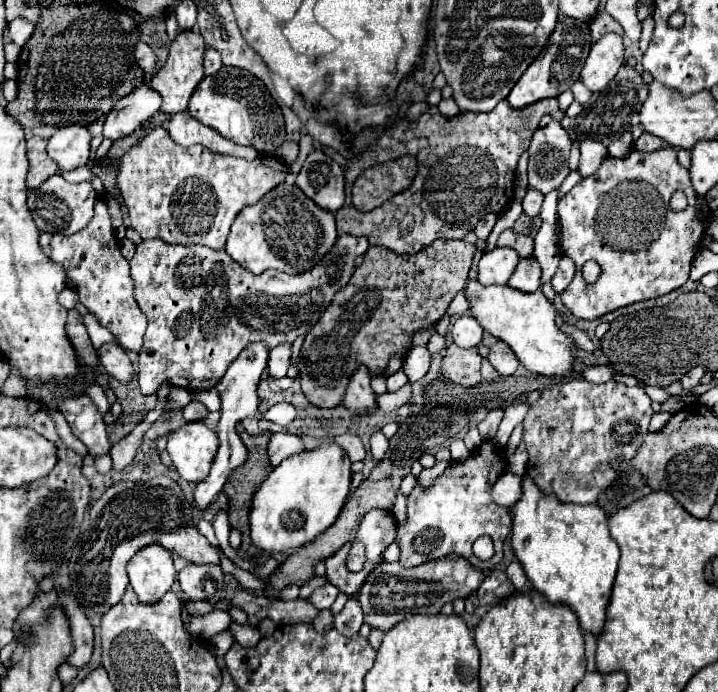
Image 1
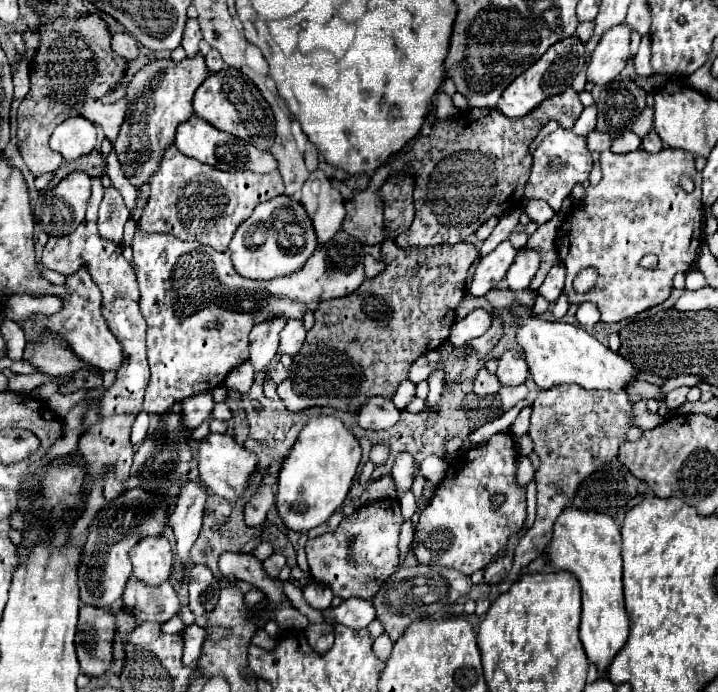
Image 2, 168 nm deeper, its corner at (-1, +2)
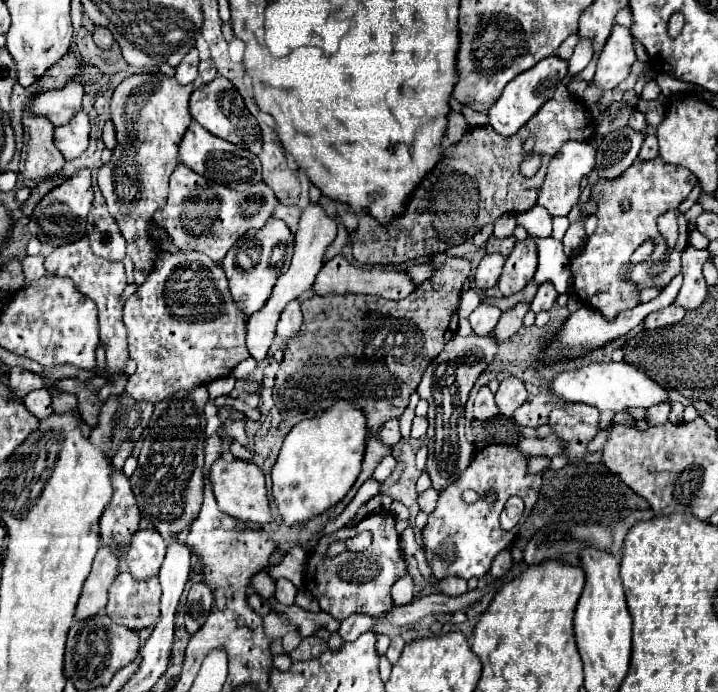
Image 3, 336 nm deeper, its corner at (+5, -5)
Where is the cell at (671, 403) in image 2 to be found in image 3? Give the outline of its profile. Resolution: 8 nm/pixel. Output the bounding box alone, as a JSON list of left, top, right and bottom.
[646,403,672,425]

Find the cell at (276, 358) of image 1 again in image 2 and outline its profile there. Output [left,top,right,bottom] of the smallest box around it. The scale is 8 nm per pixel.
[278,320,306,356]

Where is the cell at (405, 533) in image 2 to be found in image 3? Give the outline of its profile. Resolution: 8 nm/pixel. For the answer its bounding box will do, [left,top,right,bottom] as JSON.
[392,577,414,605]

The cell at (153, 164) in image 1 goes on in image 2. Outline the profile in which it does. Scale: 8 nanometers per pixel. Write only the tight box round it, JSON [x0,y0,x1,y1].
[138,144,284,250]

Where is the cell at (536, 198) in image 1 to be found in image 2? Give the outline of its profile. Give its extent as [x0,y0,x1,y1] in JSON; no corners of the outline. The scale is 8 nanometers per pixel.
[524,200,554,224]

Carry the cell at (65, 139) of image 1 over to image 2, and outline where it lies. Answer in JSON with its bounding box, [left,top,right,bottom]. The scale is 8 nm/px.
[50,116,96,162]

